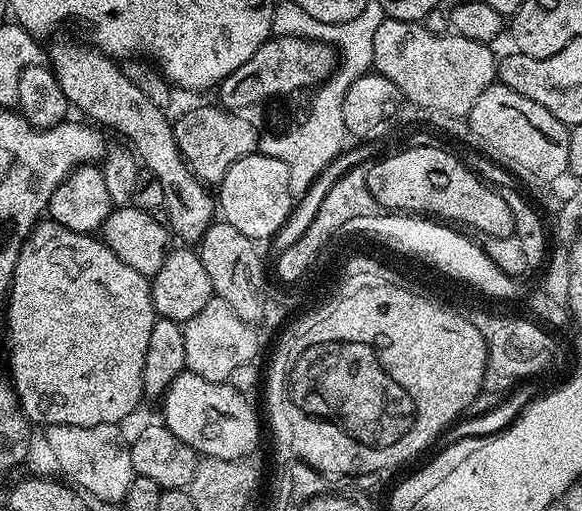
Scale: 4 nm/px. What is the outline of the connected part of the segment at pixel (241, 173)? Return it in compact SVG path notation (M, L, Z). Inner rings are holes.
M258 151L237 159L217 186L217 209L222 220L256 243L262 243L266 237L267 240L274 238L275 232L291 214L292 204L289 167L285 167L281 159L273 159Z

